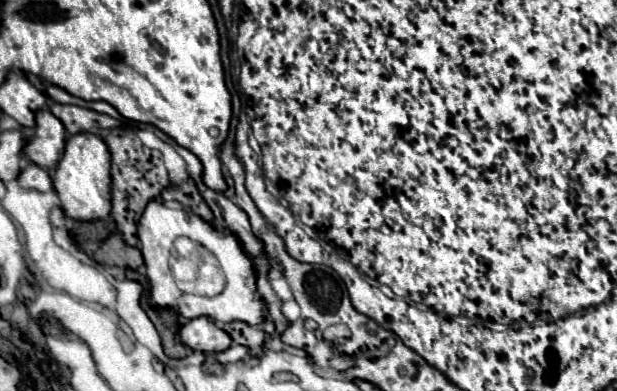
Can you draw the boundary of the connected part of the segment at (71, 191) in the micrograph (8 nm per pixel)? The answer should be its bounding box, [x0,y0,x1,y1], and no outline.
[51,132,109,222]

